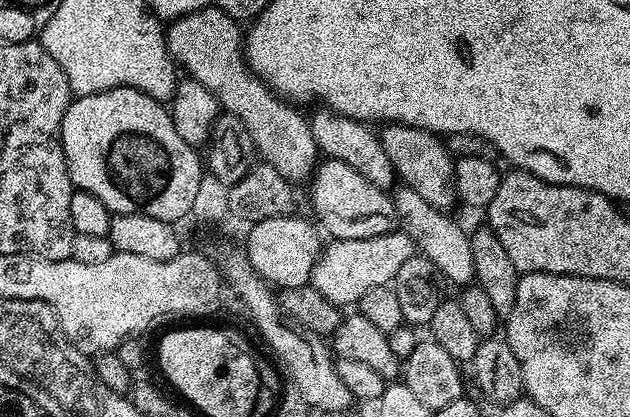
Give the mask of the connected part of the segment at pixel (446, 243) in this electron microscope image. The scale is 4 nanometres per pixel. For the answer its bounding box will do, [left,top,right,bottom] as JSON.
[392,185,476,285]

